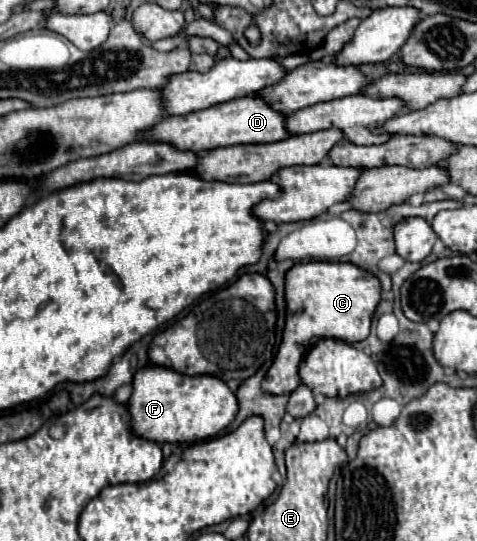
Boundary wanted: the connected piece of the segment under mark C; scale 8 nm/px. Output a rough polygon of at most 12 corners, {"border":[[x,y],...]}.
{"border":[[296,263],[262,389],[292,393],[310,345],[370,335],[382,287],[354,263]]}

